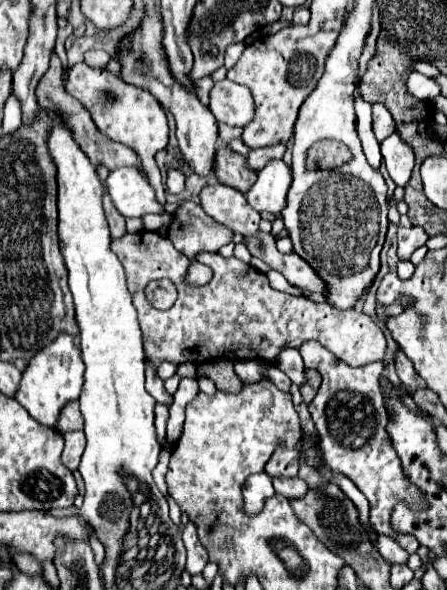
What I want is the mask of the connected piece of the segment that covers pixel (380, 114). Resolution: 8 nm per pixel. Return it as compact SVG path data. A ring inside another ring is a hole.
M381 103L373 105L373 131L379 141L383 141L391 133L395 133L395 121L393 121L391 113L385 109L385 105L381 105Z

